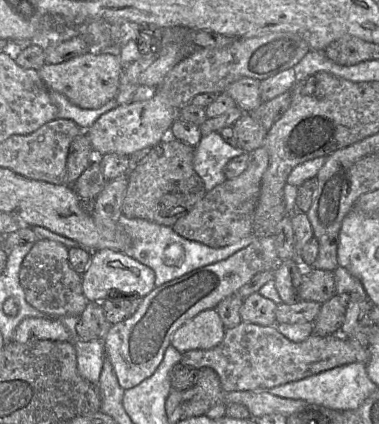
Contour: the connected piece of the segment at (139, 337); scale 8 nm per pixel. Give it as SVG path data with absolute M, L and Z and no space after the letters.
M257 242L219 262L195 269L177 279L155 287L142 298L137 311L129 318L112 325L103 340L119 385L130 389L149 378L161 363L173 334L199 313L215 309L226 297L237 293L257 273L266 270Z

